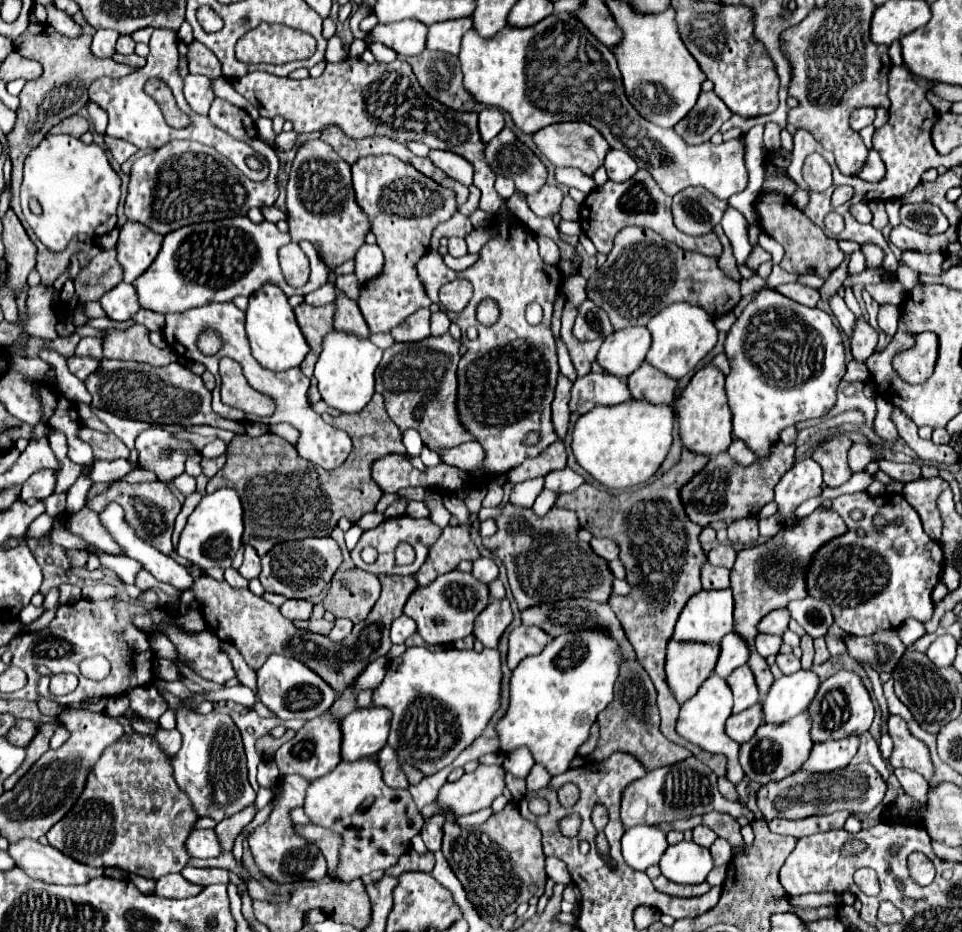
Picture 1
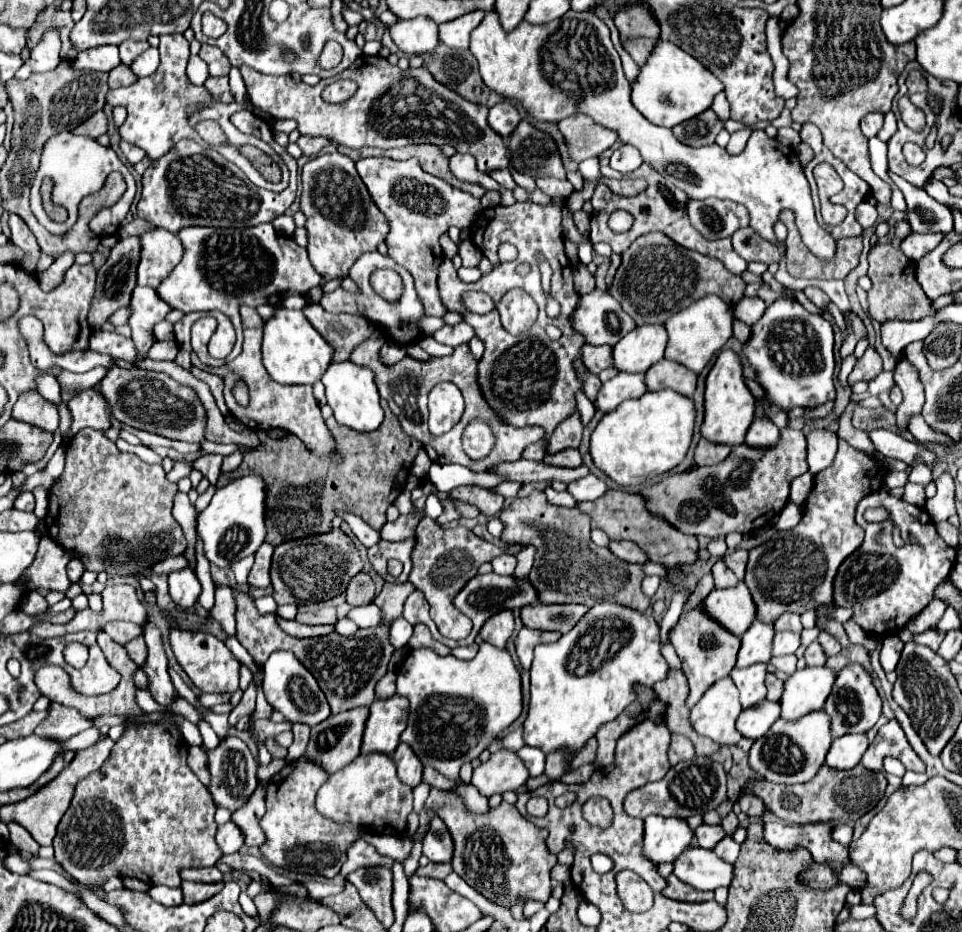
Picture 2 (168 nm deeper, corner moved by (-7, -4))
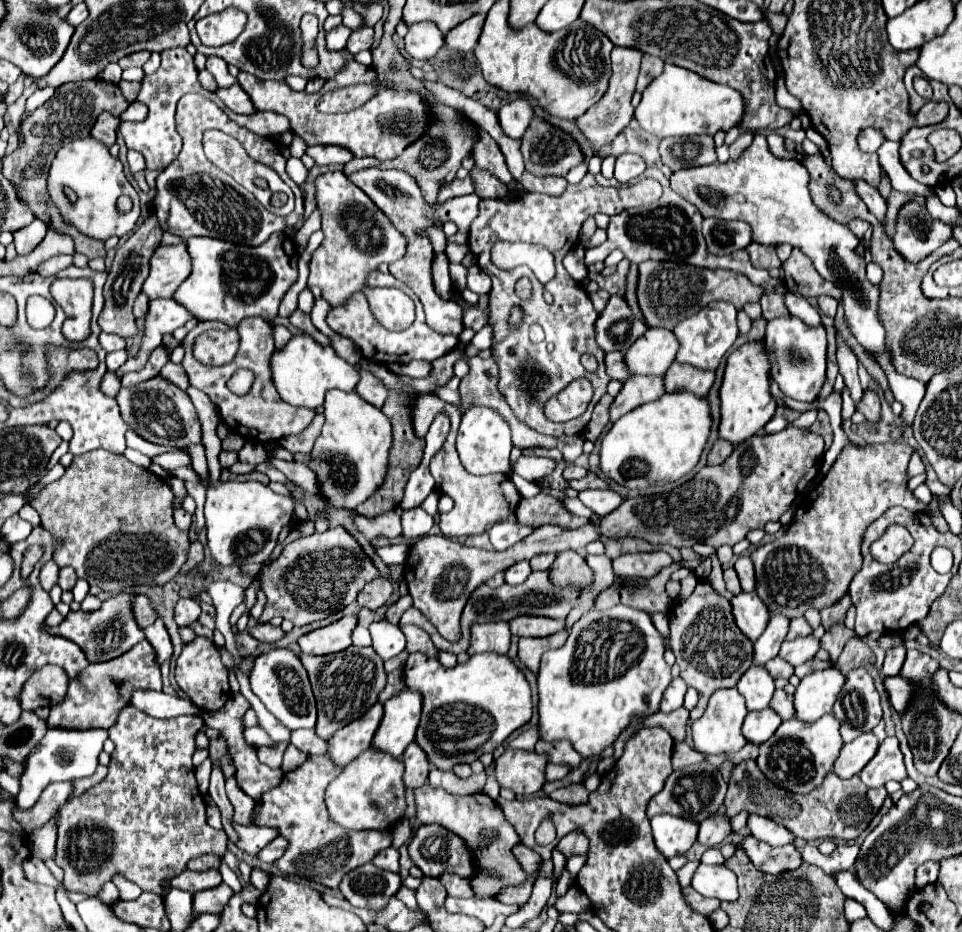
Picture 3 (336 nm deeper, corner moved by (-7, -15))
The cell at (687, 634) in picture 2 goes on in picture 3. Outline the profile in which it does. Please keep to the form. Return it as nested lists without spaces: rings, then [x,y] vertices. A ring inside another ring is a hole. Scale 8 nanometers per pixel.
[[[699,579],[695,591],[685,601],[675,603],[669,613],[669,635],[665,645],[675,653],[683,681],[699,693],[699,703],[691,711],[691,721],[703,715],[709,697],[717,689],[735,687],[753,663],[753,643],[735,625],[731,609],[729,599],[721,597],[707,579]]]

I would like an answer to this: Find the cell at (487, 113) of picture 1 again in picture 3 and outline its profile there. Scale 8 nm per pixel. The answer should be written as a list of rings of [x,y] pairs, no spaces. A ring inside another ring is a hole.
[[[515,99],[515,101],[509,101],[505,103],[501,109],[499,109],[499,123],[501,123],[501,129],[513,137],[513,139],[521,139],[525,129],[529,127],[531,119],[535,117],[535,109],[533,105],[527,101],[527,99]]]

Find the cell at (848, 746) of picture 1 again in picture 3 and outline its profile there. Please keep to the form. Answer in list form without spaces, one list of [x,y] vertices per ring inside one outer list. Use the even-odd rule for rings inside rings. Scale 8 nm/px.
[[[863,733],[857,739],[853,739],[851,743],[845,743],[841,749],[839,759],[835,761],[835,773],[841,779],[849,779],[853,775],[857,775],[877,753],[879,749],[879,741],[873,733]]]

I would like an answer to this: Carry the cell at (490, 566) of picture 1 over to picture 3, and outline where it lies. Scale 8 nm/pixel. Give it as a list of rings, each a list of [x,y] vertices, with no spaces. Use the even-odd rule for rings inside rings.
[[[519,561],[519,563],[511,565],[511,567],[505,571],[505,581],[511,583],[511,585],[519,585],[519,583],[523,583],[529,575],[531,575],[531,565],[529,565],[529,561]]]

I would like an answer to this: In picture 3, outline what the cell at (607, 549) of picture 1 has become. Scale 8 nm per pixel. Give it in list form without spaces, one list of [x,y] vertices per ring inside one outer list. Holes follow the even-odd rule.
[[[653,551],[653,553],[629,553],[621,555],[613,561],[615,575],[623,577],[641,577],[649,579],[655,577],[663,567],[671,565],[671,557],[665,551]]]

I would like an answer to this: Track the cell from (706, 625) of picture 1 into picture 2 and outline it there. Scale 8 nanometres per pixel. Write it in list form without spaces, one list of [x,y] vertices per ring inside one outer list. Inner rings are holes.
[[[745,582],[735,588],[713,590],[701,602],[701,610],[735,636],[741,636],[755,620],[755,604]]]

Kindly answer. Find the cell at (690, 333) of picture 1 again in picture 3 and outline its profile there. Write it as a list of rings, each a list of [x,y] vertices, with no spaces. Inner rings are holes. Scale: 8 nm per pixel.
[[[713,301],[707,307],[703,307],[697,315],[677,323],[673,333],[679,339],[679,353],[677,361],[695,365],[699,369],[711,369],[715,371],[723,359],[723,355],[731,349],[735,343],[739,331],[737,331],[737,309],[731,303],[725,301]]]

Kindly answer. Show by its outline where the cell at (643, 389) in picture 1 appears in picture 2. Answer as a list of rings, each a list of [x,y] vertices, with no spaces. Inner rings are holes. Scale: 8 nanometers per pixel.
[[[665,358],[653,364],[653,368],[645,372],[645,384],[647,384],[647,390],[651,392],[671,388],[677,394],[691,398],[695,392],[695,382],[697,382],[695,372],[683,368],[681,364],[673,364],[671,360],[665,360]]]

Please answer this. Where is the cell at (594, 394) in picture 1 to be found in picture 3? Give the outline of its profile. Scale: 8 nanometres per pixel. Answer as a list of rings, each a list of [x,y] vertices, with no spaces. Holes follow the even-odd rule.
[[[645,375],[629,377],[611,405],[611,421],[617,421],[619,417],[623,417],[625,413],[633,411],[643,403],[659,399],[663,393],[665,393],[663,377],[645,377]]]

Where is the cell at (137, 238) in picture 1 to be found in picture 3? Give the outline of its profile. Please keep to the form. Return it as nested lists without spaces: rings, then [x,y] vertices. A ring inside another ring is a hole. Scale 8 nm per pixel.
[[[185,243],[161,245],[151,257],[151,273],[143,285],[143,293],[149,299],[173,297],[179,285],[191,273],[191,255]]]

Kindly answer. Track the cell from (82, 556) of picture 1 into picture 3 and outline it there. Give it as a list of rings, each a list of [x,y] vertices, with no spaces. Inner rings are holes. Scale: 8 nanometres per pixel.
[[[63,567],[59,569],[59,581],[57,585],[63,589],[63,591],[71,591],[73,585],[77,581],[77,575],[75,575],[75,569],[73,567]]]

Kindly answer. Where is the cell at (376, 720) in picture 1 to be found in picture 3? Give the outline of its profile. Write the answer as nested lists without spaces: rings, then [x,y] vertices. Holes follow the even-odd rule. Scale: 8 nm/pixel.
[[[405,689],[385,703],[383,721],[373,737],[373,747],[401,757],[405,747],[415,739],[421,715],[421,693]]]

